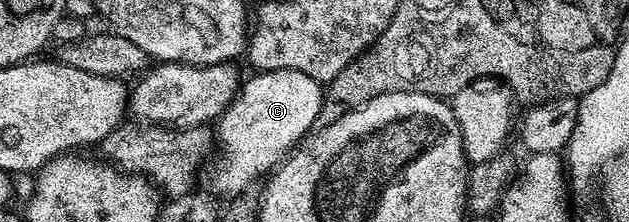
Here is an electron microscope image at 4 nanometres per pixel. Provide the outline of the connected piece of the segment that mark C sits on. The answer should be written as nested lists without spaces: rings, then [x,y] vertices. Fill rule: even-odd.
[[[278,69],[277,71],[256,72],[242,82],[241,88],[232,99],[227,109],[217,118],[217,149],[223,152],[223,157],[214,158],[215,166],[211,169],[212,194],[224,199],[238,197],[252,188],[258,177],[266,178],[316,128],[315,120],[321,111],[324,86],[314,81],[301,71]]]

